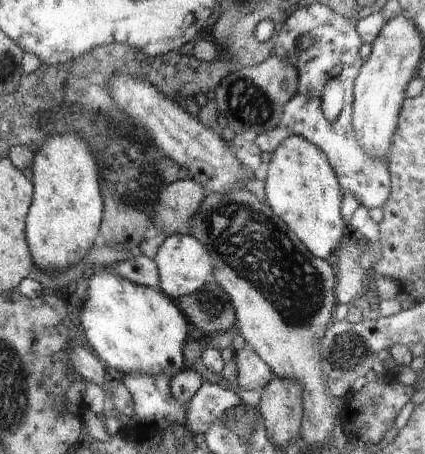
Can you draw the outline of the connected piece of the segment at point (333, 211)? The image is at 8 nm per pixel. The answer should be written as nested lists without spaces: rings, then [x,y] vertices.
[[[303,136],[285,137],[272,153],[264,183],[266,204],[314,256],[327,259],[339,249],[346,226],[341,211],[343,194],[338,178],[320,148]]]

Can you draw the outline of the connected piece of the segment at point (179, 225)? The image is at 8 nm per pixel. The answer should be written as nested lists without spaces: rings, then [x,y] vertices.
[[[194,179],[166,184],[160,192],[160,206],[153,218],[154,227],[166,237],[188,232],[192,220],[207,195],[207,188]]]

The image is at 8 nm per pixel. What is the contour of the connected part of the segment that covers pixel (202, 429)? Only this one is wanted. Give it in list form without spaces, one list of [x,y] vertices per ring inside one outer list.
[[[203,381],[198,392],[186,405],[185,427],[192,432],[204,435],[212,422],[220,420],[224,413],[240,405],[241,402],[232,390]]]

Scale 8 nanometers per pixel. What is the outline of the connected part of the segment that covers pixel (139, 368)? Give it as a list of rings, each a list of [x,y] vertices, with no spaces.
[[[97,269],[89,274],[86,304],[80,314],[80,326],[85,335],[86,345],[97,355],[104,366],[113,376],[130,372],[162,372],[166,378],[173,377],[184,364],[183,350],[187,342],[189,321],[161,290],[154,290],[147,286],[136,284],[120,278],[112,269]]]

